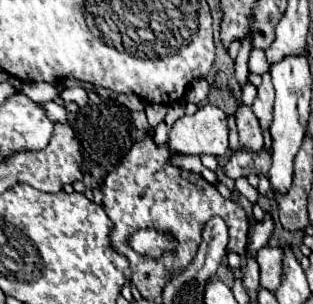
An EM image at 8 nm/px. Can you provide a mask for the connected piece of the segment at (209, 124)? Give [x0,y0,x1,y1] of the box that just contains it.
[168,105,230,157]

